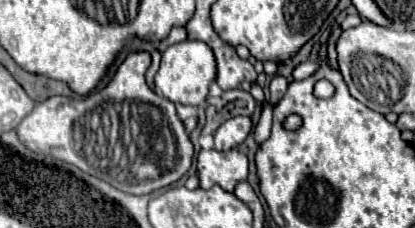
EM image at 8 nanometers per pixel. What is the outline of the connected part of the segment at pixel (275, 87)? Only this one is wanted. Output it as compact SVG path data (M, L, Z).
M274 76L272 82L270 82L270 98L268 98L268 102L270 102L272 106L276 106L276 104L282 100L282 96L286 94L286 88L288 88L286 78Z

